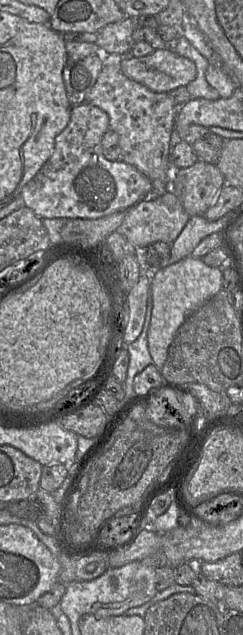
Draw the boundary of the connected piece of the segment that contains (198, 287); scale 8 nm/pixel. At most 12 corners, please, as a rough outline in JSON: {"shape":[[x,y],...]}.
{"shape":[[188,256],[151,271],[148,350],[162,368],[176,331],[222,290]]}

